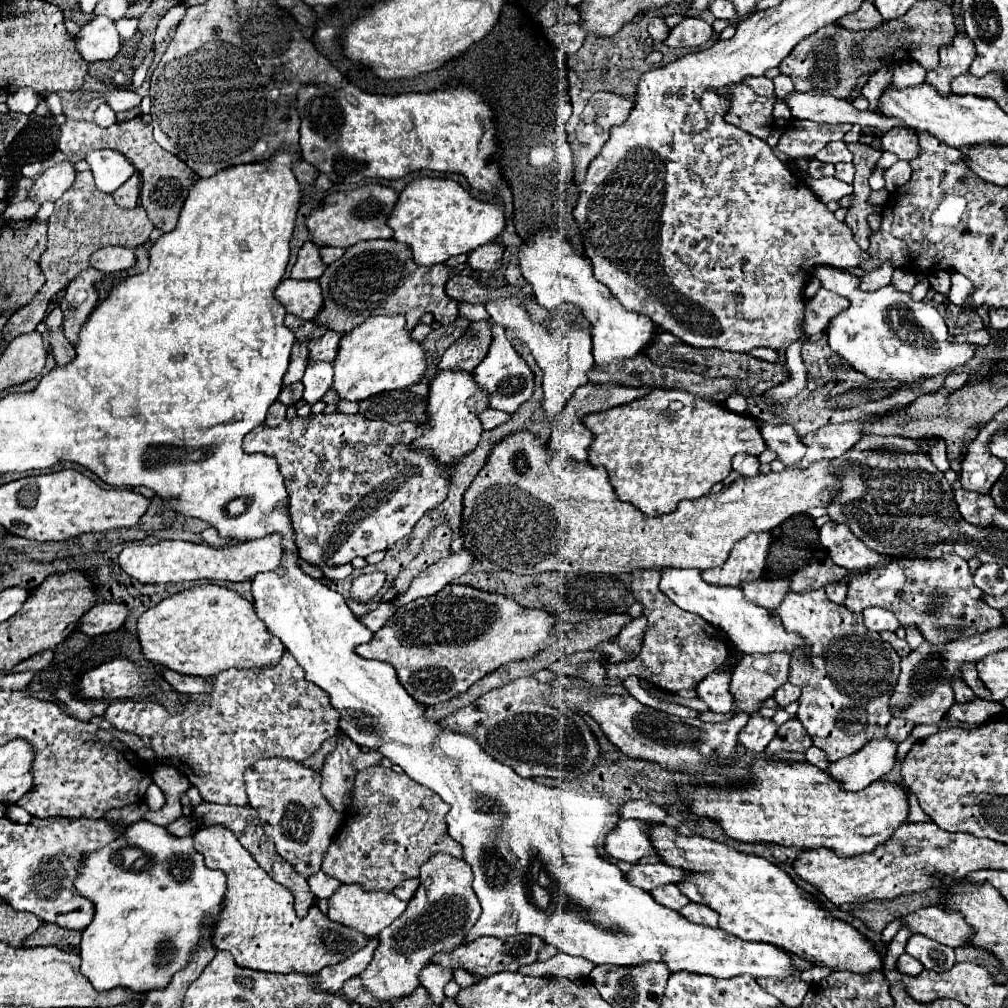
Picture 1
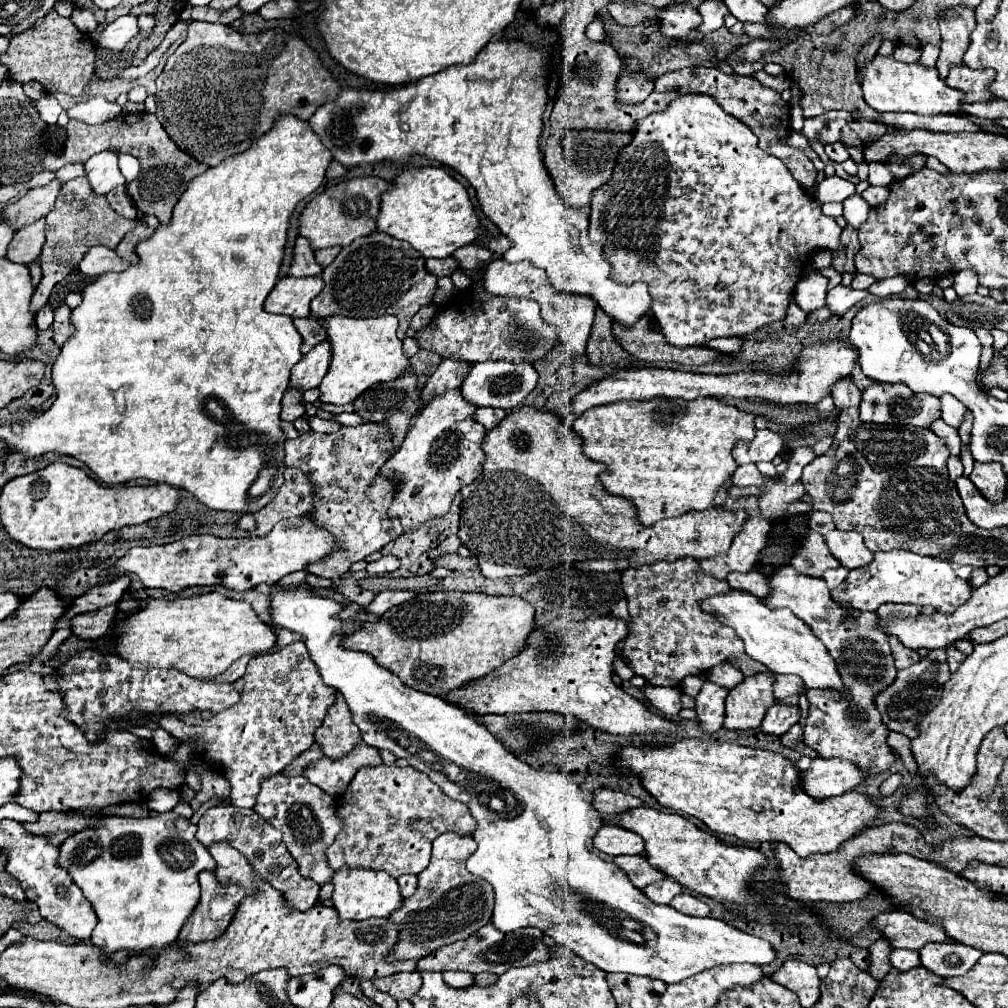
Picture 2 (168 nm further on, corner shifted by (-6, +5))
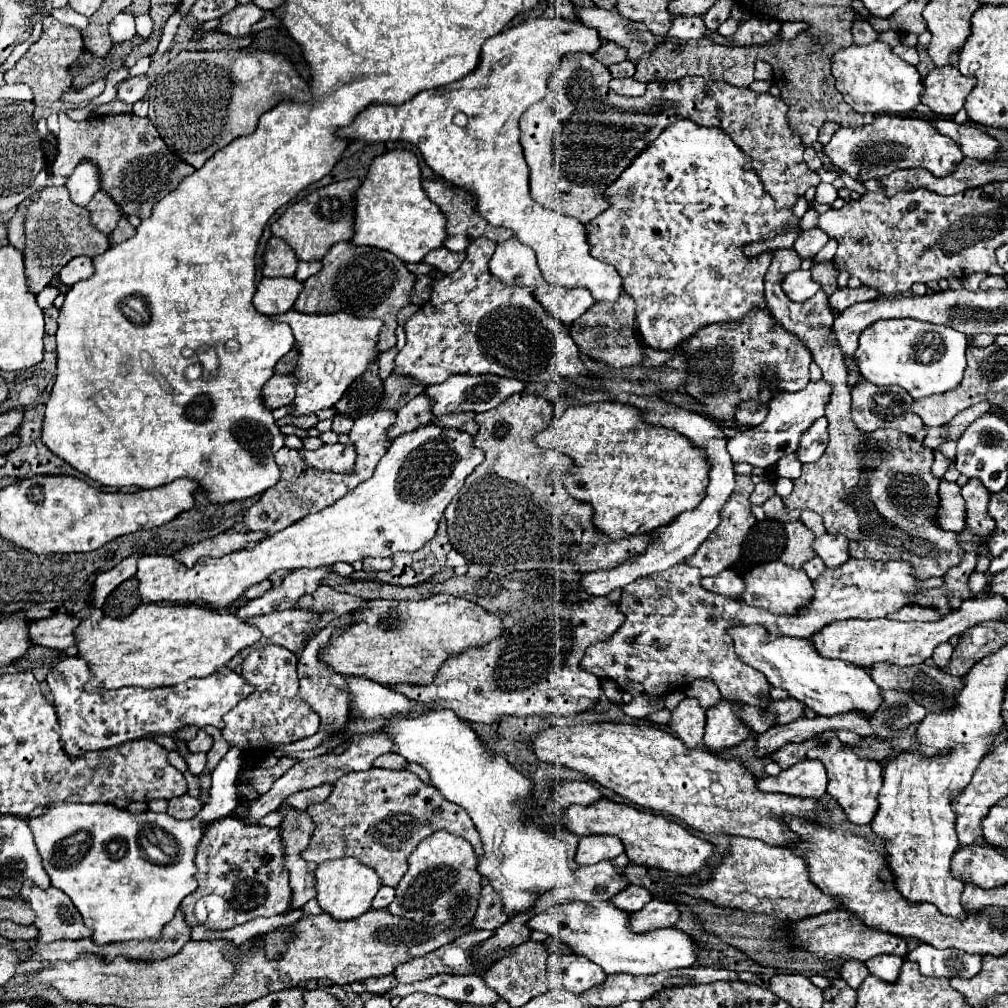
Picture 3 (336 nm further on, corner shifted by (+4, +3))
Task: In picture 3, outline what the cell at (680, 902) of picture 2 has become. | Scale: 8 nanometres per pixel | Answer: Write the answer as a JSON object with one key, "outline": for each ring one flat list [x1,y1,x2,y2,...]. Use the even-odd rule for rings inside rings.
{"outline":[[650,901,640,911,630,915,630,929,634,933,648,933,660,927,672,927,678,921,680,913,674,903,664,901]]}

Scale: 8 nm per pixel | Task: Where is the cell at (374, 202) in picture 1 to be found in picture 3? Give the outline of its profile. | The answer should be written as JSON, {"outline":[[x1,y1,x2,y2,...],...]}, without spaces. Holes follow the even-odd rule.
{"outline":[[344,179,326,187,320,187,300,201,292,203,270,227,272,235,286,241,300,261,320,261,334,243,348,241,352,237,354,223,354,191,360,187,360,179]]}

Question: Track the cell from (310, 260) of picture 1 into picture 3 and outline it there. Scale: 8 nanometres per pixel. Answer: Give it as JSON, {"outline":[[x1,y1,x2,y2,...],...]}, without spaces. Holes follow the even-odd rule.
{"outline":[[272,237,266,243,262,275,264,277,294,277,296,267,298,267,298,259,294,251,284,241]]}

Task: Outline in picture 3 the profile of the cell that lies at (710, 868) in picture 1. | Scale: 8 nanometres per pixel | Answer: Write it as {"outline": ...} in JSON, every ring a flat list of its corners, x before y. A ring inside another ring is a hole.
{"outline":[[606,797,592,805,570,805,560,815,560,825,572,831,574,835,616,835,624,843,624,853,632,863,658,867,672,875,688,875,696,873,704,867,704,863,712,857,712,845,698,835,686,831,680,823,666,819,662,815,652,815,648,811,640,811,632,805,614,803]]}

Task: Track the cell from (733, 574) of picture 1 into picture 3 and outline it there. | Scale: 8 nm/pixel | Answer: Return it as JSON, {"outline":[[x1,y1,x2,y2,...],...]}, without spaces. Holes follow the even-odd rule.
{"outline":[[736,475,736,489,734,493,728,497,724,509,722,509,722,523,718,525,718,529,714,529,714,533,710,533,710,537,702,543,702,549,698,549,698,553,694,553,694,557,686,559,688,565,698,567,700,575,714,575,714,573,722,573,724,569,730,569,738,557,740,557,740,549,742,549,742,541,748,535,750,527,756,523,756,517,750,511,750,493,754,491,754,483,750,479,750,475]]}

